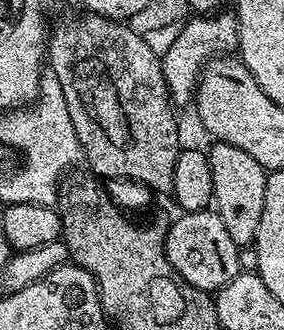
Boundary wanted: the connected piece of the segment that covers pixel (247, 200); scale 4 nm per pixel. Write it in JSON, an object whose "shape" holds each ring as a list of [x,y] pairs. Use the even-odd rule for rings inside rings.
{"shape":[[[215,142],[213,146],[214,148],[209,148],[208,151],[210,168],[212,169],[212,185],[214,186],[212,203],[218,212],[220,221],[224,221],[224,229],[228,229],[232,241],[236,241],[236,245],[240,249],[246,249],[249,243],[251,246],[257,240],[260,217],[264,217],[264,189],[266,188],[268,171],[260,165],[259,161],[256,161],[255,157],[250,157],[248,153],[244,153],[235,145]]]}

